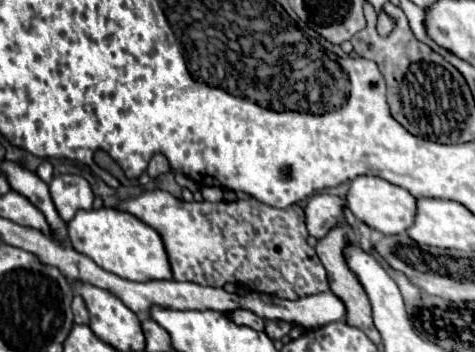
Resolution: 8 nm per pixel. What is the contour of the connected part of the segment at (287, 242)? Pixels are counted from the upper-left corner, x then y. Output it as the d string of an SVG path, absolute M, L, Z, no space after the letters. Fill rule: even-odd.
M151 190L143 192L139 198L129 198L115 206L117 210L129 212L139 218L143 224L157 230L165 244L165 252L169 256L173 280L177 282L195 282L201 286L215 286L221 288L225 284L245 286L255 292L275 294L279 298L297 300L303 296L313 296L319 292L327 292L327 272L317 258L317 252L307 244L307 228L305 228L305 214L303 208L293 204L289 208L273 208L259 204L259 200L247 198L237 202L185 202L171 196L165 190Z

